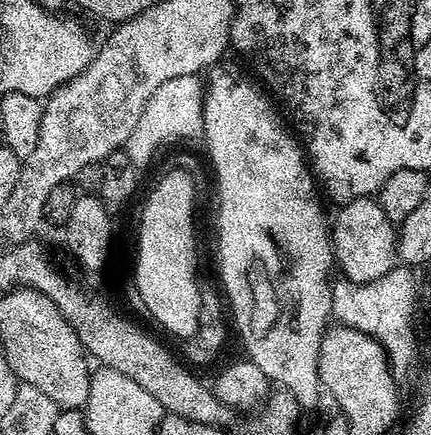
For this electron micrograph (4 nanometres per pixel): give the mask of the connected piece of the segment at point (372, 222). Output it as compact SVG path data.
M359 196L355 200L344 201L337 217L331 220L331 239L336 267L344 279L356 284L375 282L383 278L398 263L397 233L394 221L383 214L376 199Z

